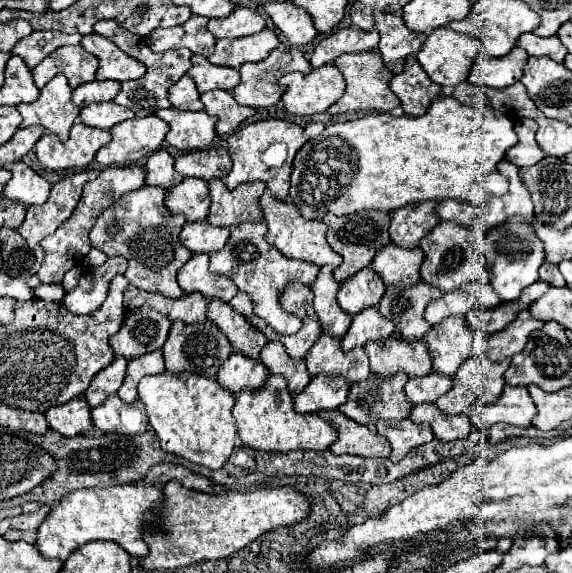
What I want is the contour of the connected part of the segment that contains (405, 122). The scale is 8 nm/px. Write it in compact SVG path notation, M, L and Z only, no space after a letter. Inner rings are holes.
M452 96L436 100L424 116L394 118L392 114L374 114L344 124L330 124L324 132L308 140L294 158L290 202L306 220L322 220L326 212L346 216L358 210L392 212L406 204L426 200L460 200L474 206L486 204L492 196L508 192L508 180L496 172L496 164L506 150L518 142L514 122L502 114L486 108L470 108Z

